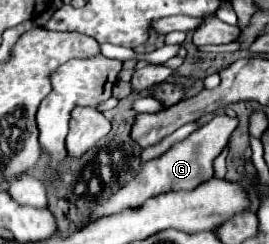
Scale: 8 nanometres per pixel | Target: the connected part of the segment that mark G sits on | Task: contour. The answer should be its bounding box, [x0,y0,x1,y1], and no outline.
[92,114,238,220]

